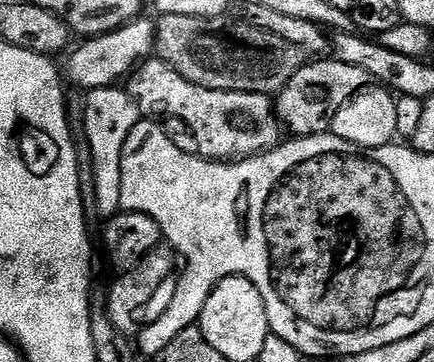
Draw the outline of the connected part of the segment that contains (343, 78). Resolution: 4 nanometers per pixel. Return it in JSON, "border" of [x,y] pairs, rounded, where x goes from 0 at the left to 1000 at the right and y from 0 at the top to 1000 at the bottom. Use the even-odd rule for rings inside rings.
{"border":[[[742,157],[717,174],[724,174],[717,185],[714,177],[698,180],[636,262],[641,334],[677,378],[758,365],[760,331],[774,323],[779,304],[818,257],[857,229],[853,207],[839,202],[839,191],[820,191],[820,180],[793,180],[793,169],[767,157]]]}

